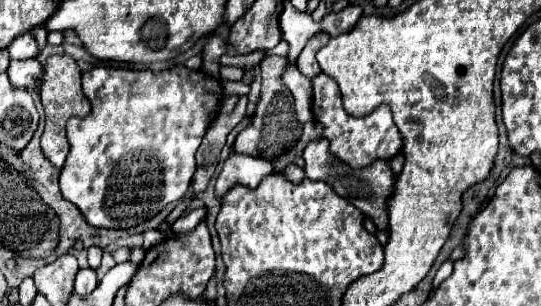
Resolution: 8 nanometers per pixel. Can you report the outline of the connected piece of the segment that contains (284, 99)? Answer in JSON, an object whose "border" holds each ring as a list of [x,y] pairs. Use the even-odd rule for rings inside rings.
{"border":[[[267,56],[261,60],[261,78],[263,78],[261,100],[253,114],[253,124],[237,134],[233,152],[251,154],[257,158],[277,158],[283,152],[283,148],[289,144],[289,140],[293,138],[297,122],[295,122],[295,112],[291,110],[293,98],[287,94],[285,84],[281,82],[285,66],[287,66],[287,58],[283,56]]]}

